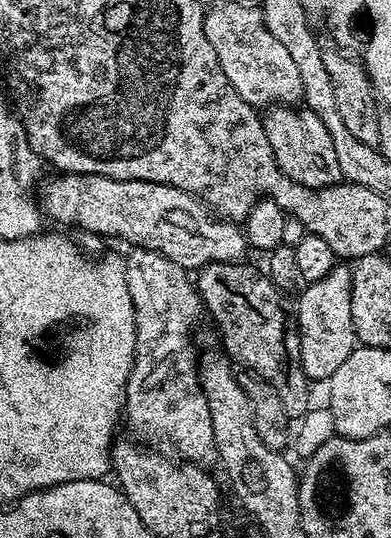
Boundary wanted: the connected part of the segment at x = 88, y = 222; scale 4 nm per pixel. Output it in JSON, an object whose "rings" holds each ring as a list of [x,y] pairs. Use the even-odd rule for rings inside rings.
{"rings":[[[60,172],[55,176],[59,177],[46,178],[37,193],[42,212],[50,220],[76,225],[87,233],[132,241],[132,246],[163,253],[165,259],[173,259],[177,267],[188,271],[198,271],[214,261],[242,262],[249,253],[247,238],[236,222],[215,216],[199,198],[177,187],[122,181],[96,173]]]}

